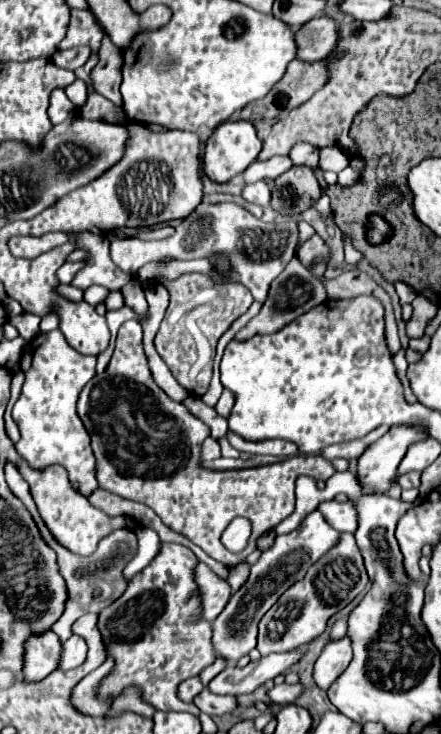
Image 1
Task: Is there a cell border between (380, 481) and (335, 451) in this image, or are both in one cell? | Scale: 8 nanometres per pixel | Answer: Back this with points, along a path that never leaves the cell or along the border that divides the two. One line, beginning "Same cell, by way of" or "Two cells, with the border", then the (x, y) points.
Two cells, with the border (358, 459), (371, 444), (374, 444), (381, 436), (384, 436), (390, 430), (390, 427)

